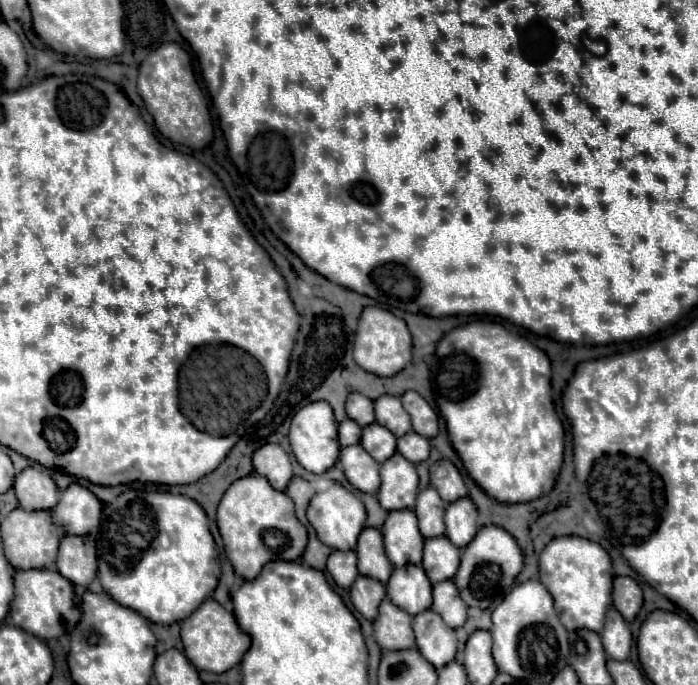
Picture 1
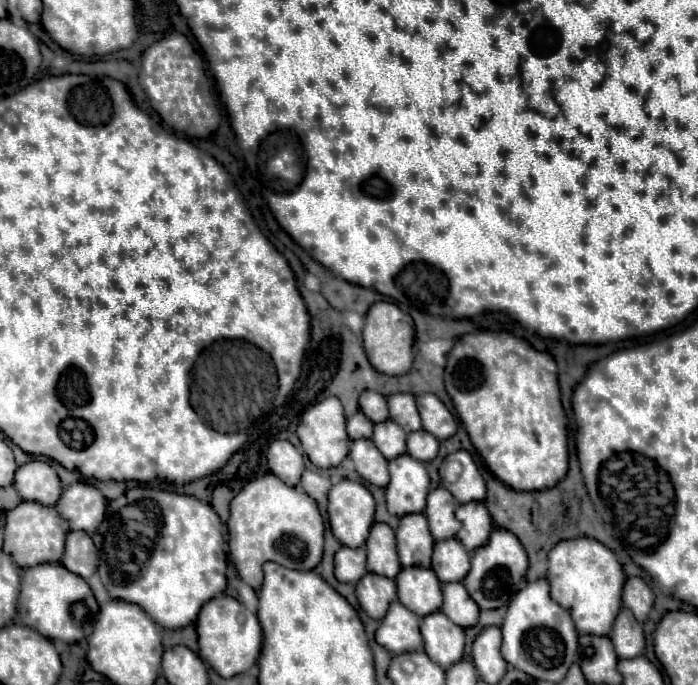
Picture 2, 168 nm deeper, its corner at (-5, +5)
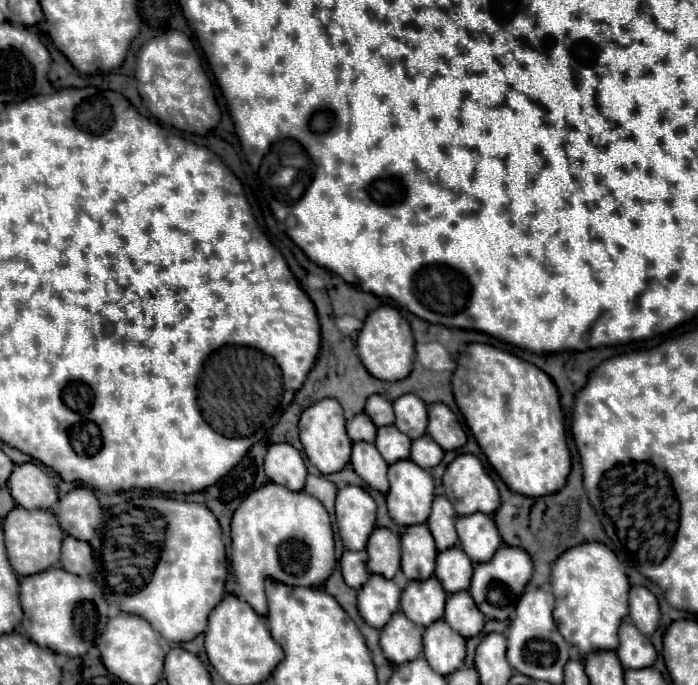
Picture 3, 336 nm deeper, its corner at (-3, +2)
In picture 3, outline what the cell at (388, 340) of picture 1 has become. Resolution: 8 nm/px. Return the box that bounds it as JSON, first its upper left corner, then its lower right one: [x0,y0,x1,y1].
[358,307,414,381]

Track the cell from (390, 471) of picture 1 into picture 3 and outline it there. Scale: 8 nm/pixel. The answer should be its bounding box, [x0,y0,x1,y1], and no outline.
[386,461,434,525]

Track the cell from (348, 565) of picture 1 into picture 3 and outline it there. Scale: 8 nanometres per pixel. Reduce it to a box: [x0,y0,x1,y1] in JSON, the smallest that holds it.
[340,551,370,589]

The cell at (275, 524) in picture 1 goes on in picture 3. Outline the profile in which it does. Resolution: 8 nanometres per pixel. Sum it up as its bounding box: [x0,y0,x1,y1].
[232,483,336,615]

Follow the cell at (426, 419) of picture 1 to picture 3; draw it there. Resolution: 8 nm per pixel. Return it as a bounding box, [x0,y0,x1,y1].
[428,403,466,451]

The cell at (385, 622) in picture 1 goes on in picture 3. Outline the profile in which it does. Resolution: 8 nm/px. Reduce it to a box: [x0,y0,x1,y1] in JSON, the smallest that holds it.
[380,611,424,665]

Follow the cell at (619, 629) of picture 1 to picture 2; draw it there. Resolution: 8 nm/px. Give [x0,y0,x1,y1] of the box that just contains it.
[608,608,644,658]

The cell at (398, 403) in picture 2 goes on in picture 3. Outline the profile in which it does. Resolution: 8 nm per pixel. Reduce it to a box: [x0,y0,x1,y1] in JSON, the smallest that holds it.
[394,393,428,439]

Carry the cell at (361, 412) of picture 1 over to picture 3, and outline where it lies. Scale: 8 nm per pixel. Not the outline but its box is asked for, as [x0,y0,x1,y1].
[366,395,394,427]

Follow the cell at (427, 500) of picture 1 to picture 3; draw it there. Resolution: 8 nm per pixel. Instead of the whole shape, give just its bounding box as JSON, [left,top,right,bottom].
[426,497,458,551]

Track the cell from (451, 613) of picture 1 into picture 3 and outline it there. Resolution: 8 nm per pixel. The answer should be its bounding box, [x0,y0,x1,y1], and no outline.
[444,591,486,639]

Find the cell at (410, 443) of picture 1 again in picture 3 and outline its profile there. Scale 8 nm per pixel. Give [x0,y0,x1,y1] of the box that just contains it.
[410,435,444,469]

